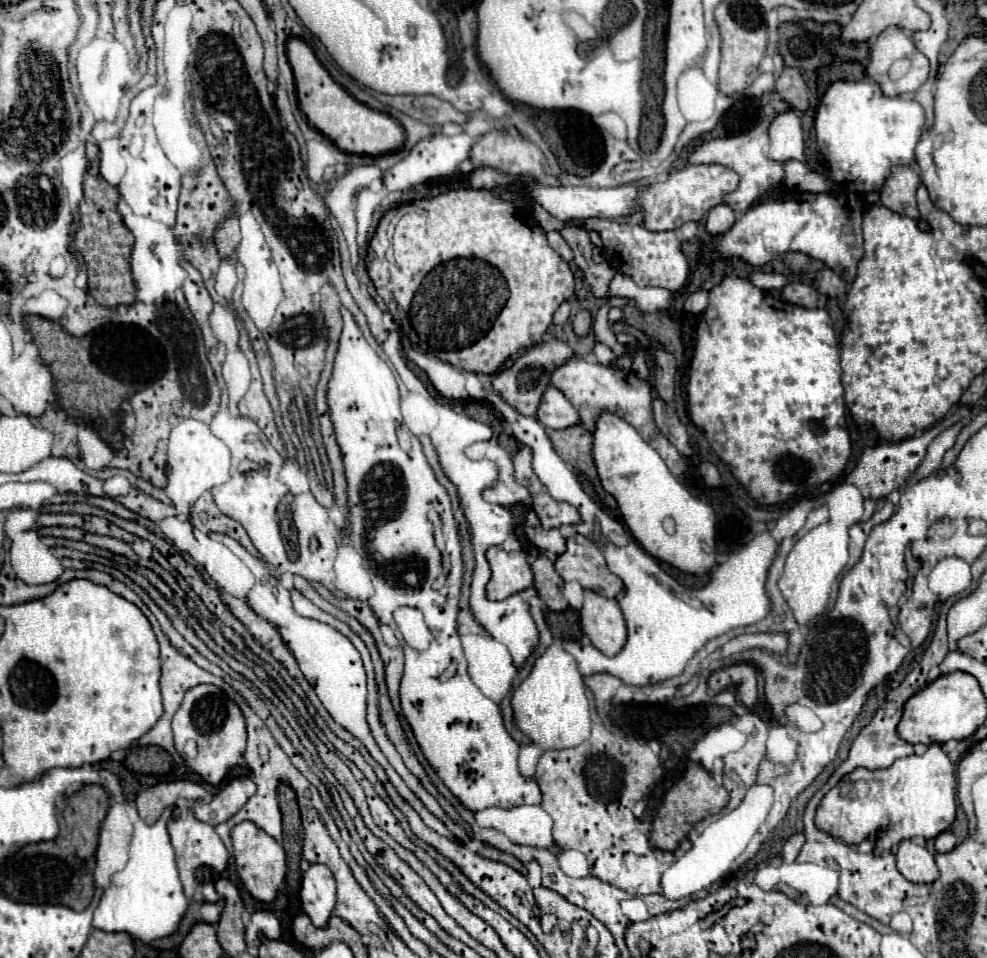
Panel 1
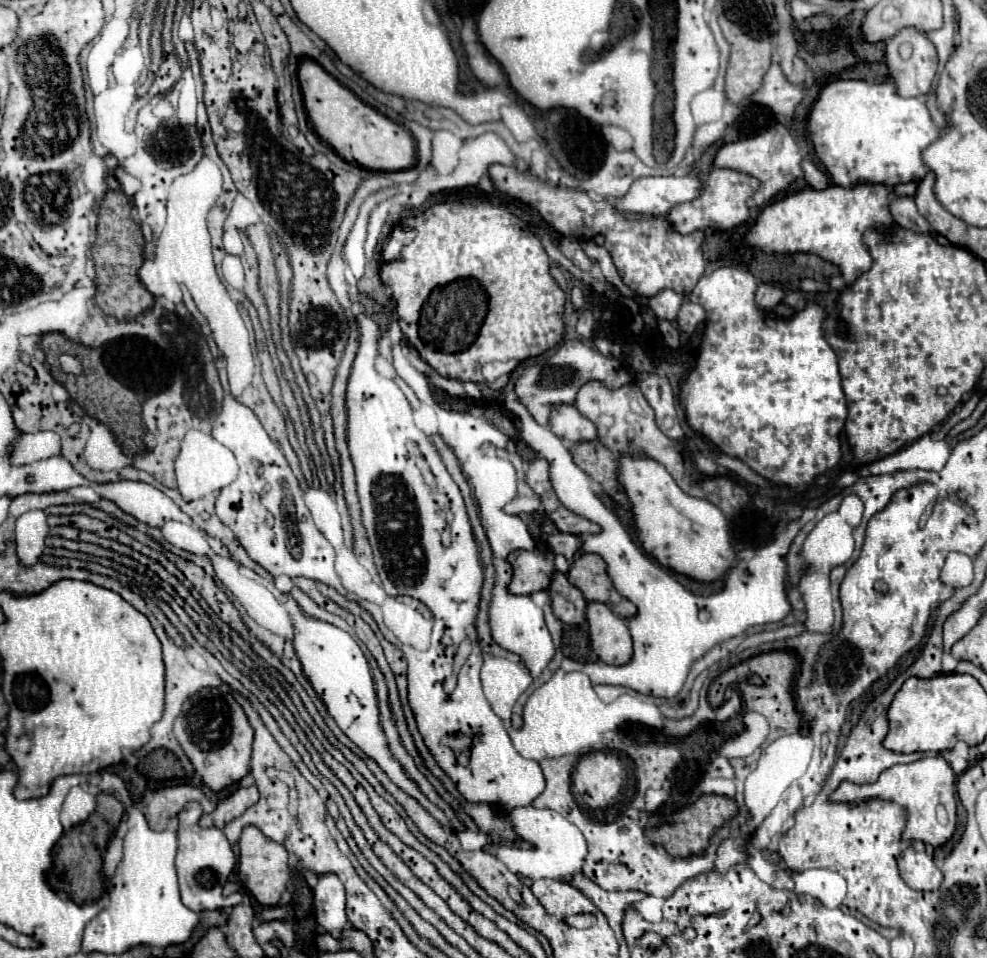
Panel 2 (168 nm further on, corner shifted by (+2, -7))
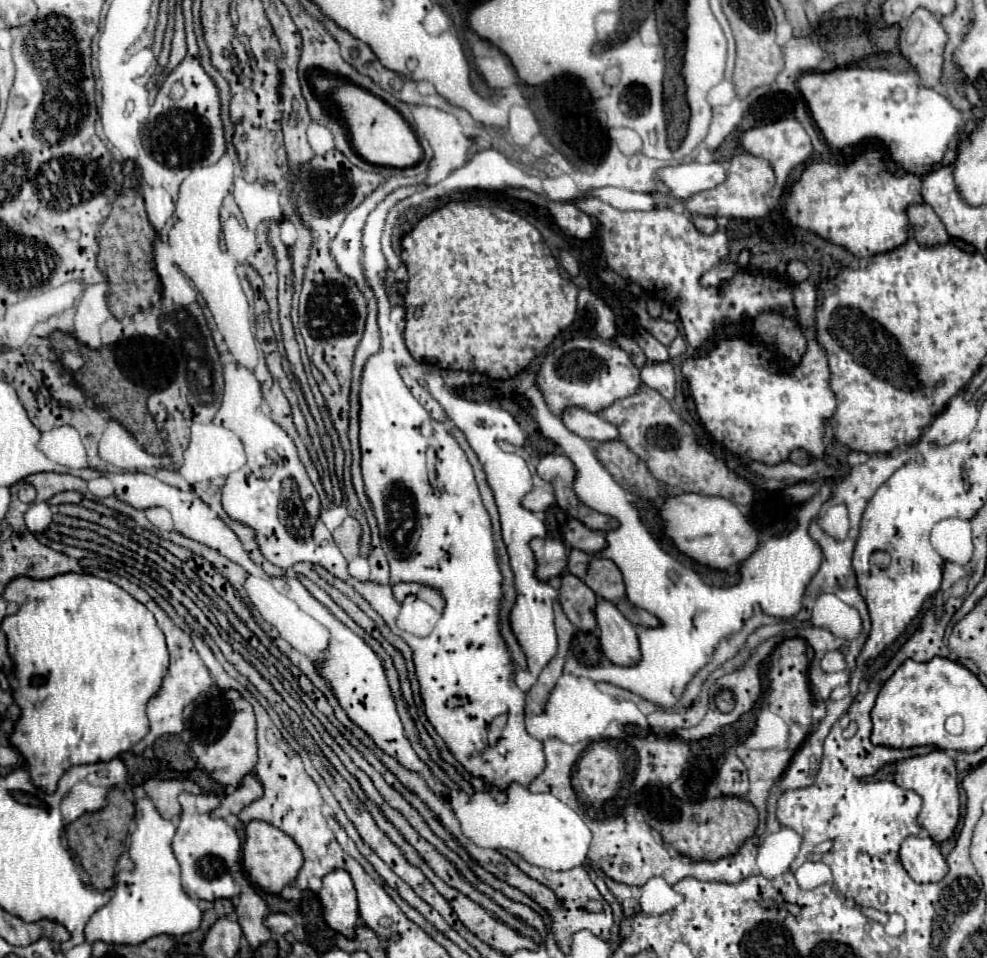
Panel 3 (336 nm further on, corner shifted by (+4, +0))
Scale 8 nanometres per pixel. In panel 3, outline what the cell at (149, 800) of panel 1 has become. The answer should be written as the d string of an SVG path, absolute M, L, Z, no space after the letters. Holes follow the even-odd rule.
M149 779L145 781L145 791L153 799L157 811L165 815L165 819L173 819L181 815L181 805L177 801L181 791L189 791L193 795L199 795L201 789L195 785L191 779L169 779L169 781L159 781L159 779Z

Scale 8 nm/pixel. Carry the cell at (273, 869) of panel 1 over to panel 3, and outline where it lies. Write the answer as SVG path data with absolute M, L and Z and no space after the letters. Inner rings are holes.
M251 821L247 825L247 837L243 845L243 867L255 885L269 893L281 893L295 881L299 869L303 867L303 853L301 847L281 829L265 821Z

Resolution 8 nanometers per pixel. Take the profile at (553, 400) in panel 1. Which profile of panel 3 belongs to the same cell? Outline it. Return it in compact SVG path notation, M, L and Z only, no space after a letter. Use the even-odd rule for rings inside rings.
M569 407L563 411L563 423L567 425L569 431L577 433L583 439L589 441L613 441L619 439L619 429L611 425L609 421L601 419L599 415L581 409L581 407Z

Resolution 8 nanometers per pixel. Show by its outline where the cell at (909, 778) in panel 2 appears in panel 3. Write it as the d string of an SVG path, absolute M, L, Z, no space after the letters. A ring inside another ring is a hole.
M933 749L927 755L919 755L913 759L899 761L895 765L887 765L873 779L895 781L899 787L911 789L923 797L923 809L917 819L919 819L921 827L931 831L931 839L935 843L943 843L953 835L953 831L959 823L959 805L961 805L959 803L959 781L957 781L955 761L945 751Z

